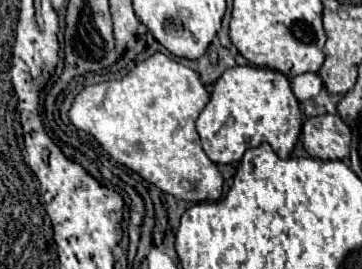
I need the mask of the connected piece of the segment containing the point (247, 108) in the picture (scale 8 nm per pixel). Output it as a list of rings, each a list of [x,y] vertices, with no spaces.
[[[251,66],[229,68],[215,82],[211,100],[197,118],[203,150],[215,164],[239,162],[247,148],[255,148],[263,142],[271,144],[279,158],[287,158],[301,134],[301,126],[299,100],[293,96],[287,76],[277,70]]]

